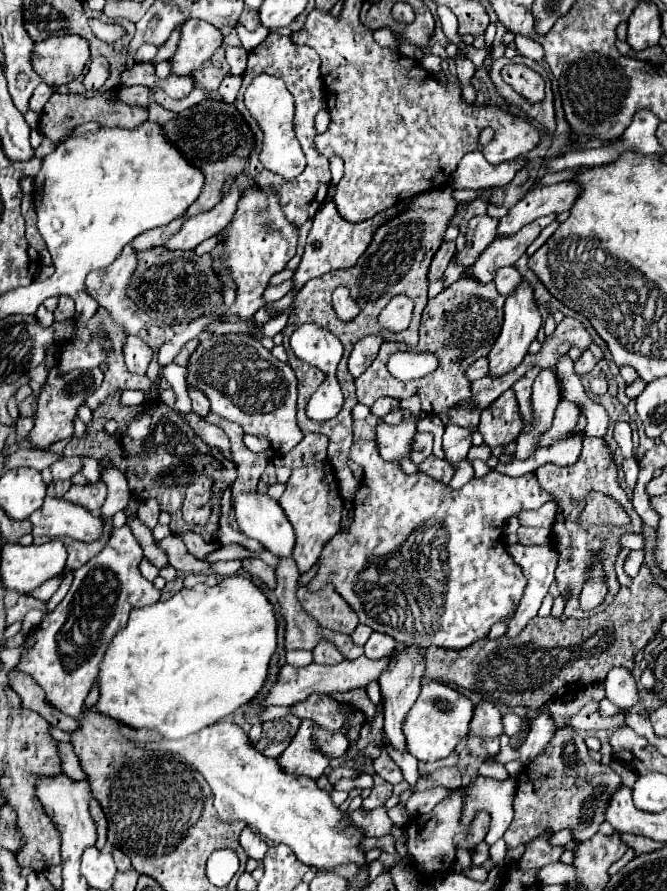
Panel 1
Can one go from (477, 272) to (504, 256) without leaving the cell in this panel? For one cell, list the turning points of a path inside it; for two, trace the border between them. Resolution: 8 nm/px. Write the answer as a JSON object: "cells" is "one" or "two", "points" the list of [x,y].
{"cells":"one","points":[[499,248]]}

